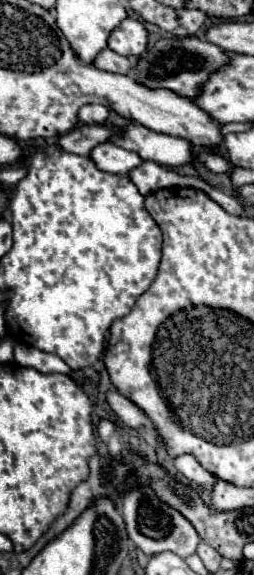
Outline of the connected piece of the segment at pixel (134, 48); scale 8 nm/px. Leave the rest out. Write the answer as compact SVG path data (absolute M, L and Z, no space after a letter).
M125 18L117 28L111 30L107 46L121 56L137 58L147 48L147 30L135 18Z

